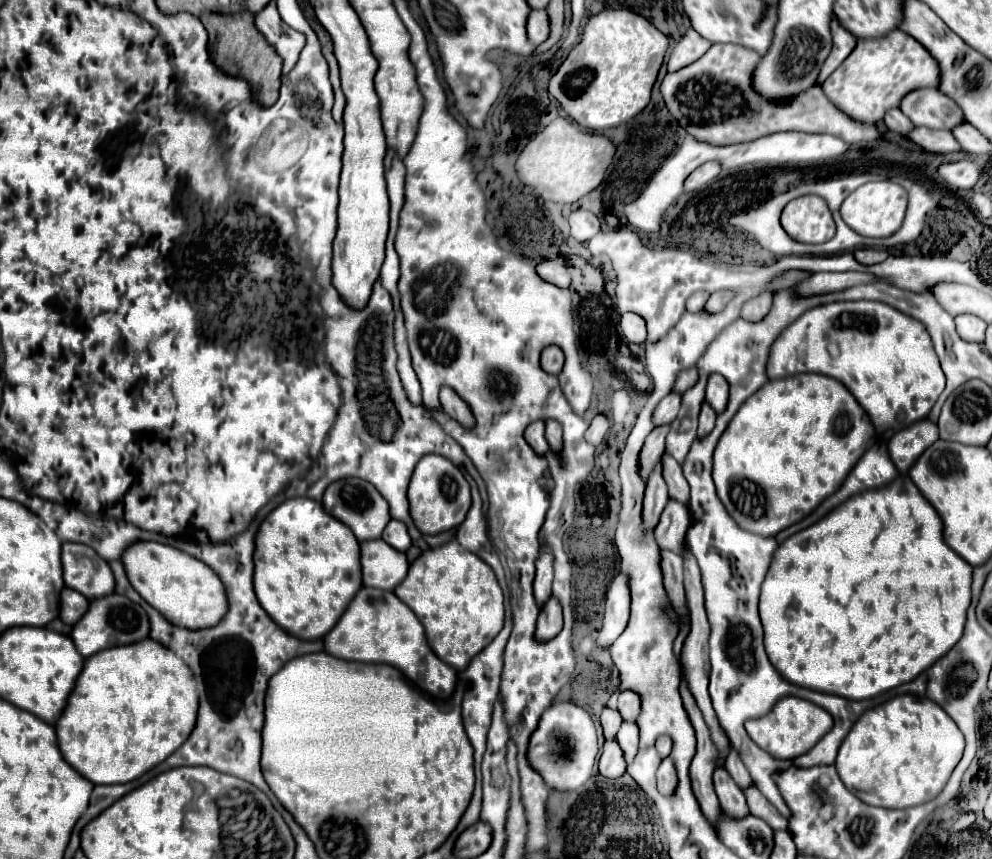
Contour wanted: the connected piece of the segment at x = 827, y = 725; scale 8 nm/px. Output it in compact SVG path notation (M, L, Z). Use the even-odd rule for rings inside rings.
M795 696L781 698L769 714L745 722L745 730L751 736L751 740L759 748L781 760L793 760L805 754L807 750L811 750L831 730L831 726L833 726L833 718L827 710Z

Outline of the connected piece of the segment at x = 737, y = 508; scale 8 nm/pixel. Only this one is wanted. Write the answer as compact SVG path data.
M823 374L769 380L747 398L719 438L713 454L717 494L739 528L775 536L839 490L873 436L865 410L839 380Z

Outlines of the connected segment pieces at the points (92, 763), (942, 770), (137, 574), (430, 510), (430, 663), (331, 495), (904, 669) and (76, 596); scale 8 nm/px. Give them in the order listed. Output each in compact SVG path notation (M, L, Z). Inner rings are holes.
M145 638L143 642L135 642L131 646L115 646L111 650L103 650L101 654L95 654L95 658L87 658L85 660L85 668L77 678L77 686L69 696L69 704L63 710L63 716L57 720L55 730L57 730L57 738L59 738L59 748L63 752L63 758L79 772L83 774L87 780L91 780L93 784L123 784L123 782L131 782L139 776L143 776L147 770L151 770L153 766L161 764L167 756L171 756L193 732L195 728L195 720L197 720L197 710L199 710L199 694L197 694L197 684L195 684L195 676L191 672L191 668L187 664L183 664L183 660L179 656L175 656L169 648L165 648L163 644Z
M903 694L859 716L859 722L855 722L839 748L835 768L847 790L851 790L863 802L881 808L911 808L939 796L953 768L959 764L963 748L965 740L961 730L955 726L955 722L951 722L949 714L941 706L935 706L935 702L925 696Z
M137 542L125 550L123 564L133 588L179 628L213 628L225 618L229 610L227 592L221 578L205 562L185 554L183 550L159 542Z
M427 454L419 460L411 484L409 484L409 504L411 504L411 516L415 520L415 526L423 534L439 534L457 528L469 508L471 508L471 490L469 482L463 478L461 470L449 462L443 456Z
M361 588L345 610L343 618L335 624L331 634L323 638L325 652L343 660L377 662L389 664L401 670L411 682L415 682L423 692L433 698L445 700L453 694L457 684L457 672L447 666L425 640L425 630L413 610L403 604L393 592L383 592L377 588Z
M343 478L333 482L323 496L323 506L329 514L333 514L337 520L347 524L359 542L365 540L377 540L381 538L381 532L385 530L387 522L391 520L389 504L387 500L377 492L377 488L361 478Z
M899 474L891 484L851 496L847 502L837 506L833 512L829 512L817 524L787 538L777 548L771 568L761 586L759 614L761 614L763 628L765 628L767 656L785 680L789 680L791 684L803 686L803 688L817 690L817 692L835 694L835 696L843 696L843 698L847 696L851 700L865 700L865 698L885 692L885 690L891 690L899 684L911 682L923 670L927 670L931 664L935 664L943 654L947 654L963 636L969 604L971 604L971 566L967 566L967 562L945 544L941 518L935 512L935 508L923 498L919 488L911 482L911 478L907 474Z
M65 588L63 594L61 594L61 614L59 618L73 626L81 620L81 616L87 612L89 608L89 598L85 598L83 594L79 594L77 590L71 590L71 588Z

